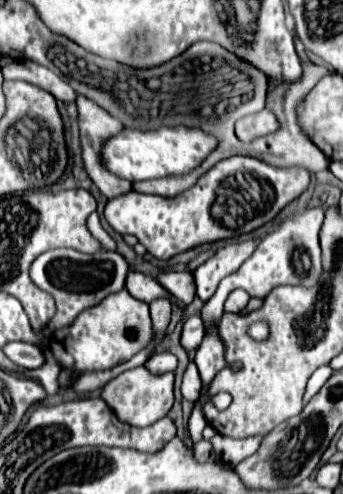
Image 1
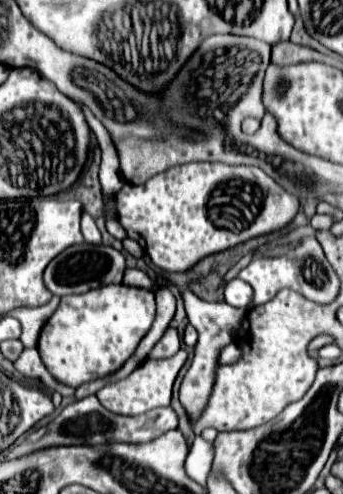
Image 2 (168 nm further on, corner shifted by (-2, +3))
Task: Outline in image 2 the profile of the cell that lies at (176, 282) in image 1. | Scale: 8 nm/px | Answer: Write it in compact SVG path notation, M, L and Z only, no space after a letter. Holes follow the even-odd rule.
M183 289L183 301L185 301L185 311L189 317L189 323L197 329L199 333L199 341L195 345L195 357L193 363L189 367L189 371L183 377L183 383L179 387L179 401L189 417L189 423L195 425L197 419L201 417L203 409L207 407L207 397L211 397L211 389L215 385L215 369L219 367L219 353L225 345L235 341L237 329L241 325L241 319L245 317L243 309L235 309L227 303L207 303L201 301L193 291Z

